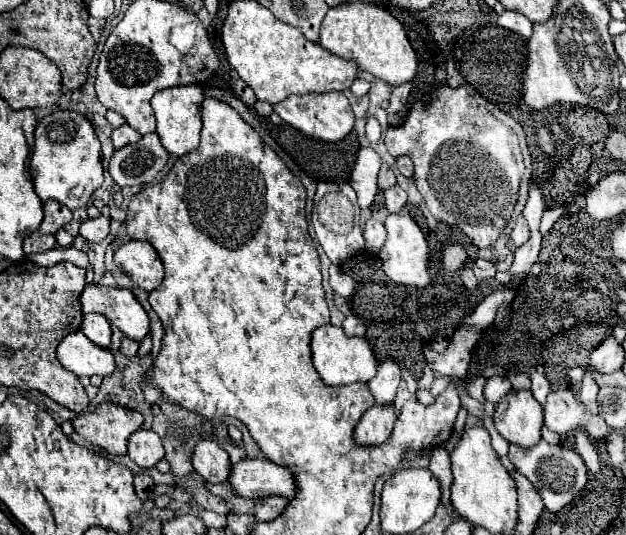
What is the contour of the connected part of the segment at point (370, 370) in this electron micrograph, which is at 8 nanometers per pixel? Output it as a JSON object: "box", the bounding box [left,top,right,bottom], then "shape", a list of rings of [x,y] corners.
{"box":[312,324,376,386],"shape":[[[324,324],[314,330],[312,334],[312,360],[314,368],[318,370],[320,378],[328,386],[342,386],[342,384],[352,384],[352,382],[368,382],[376,376],[376,356],[368,344],[366,338],[358,336],[346,336],[340,326]]]}

